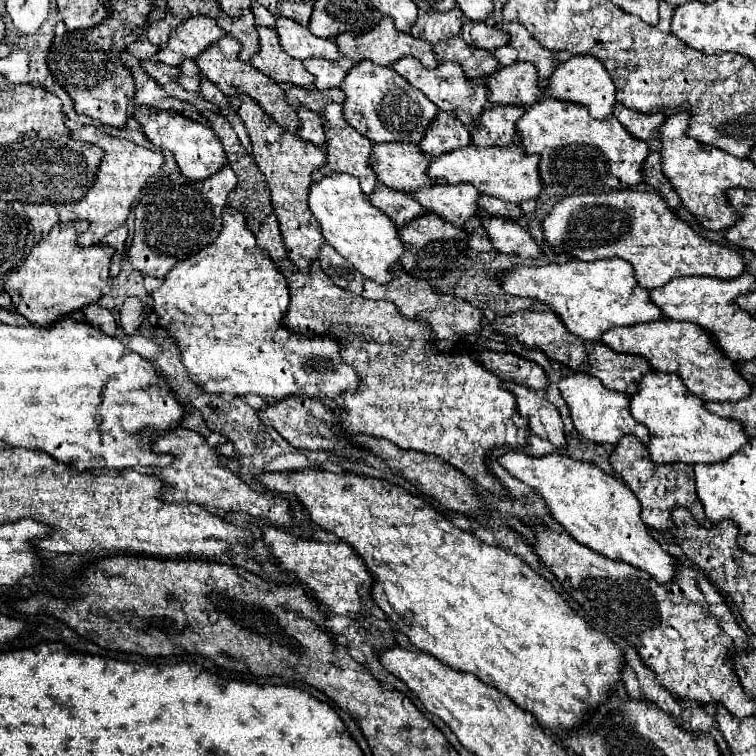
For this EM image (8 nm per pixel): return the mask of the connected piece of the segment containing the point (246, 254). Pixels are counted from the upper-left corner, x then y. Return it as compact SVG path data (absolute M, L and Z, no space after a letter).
M225 206L223 218L225 224L217 242L205 246L205 250L189 256L187 260L181 260L165 276L163 286L151 294L153 312L159 316L157 324L167 328L167 332L179 340L183 364L193 382L207 392L229 392L235 396L259 394L263 398L273 398L273 402L289 396L327 398L341 396L343 392L357 392L361 386L361 376L341 358L341 342L337 342L337 338L329 334L303 336L281 324L289 308L287 280L269 258L267 250L257 248L255 234L249 230L243 212Z

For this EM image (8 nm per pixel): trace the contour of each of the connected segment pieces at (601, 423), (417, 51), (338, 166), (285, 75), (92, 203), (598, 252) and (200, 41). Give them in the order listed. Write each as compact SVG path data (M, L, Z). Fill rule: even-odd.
M581 372L577 376L571 374L571 376L563 378L559 384L561 394L569 404L571 418L573 418L577 432L597 444L613 444L615 446L621 440L621 436L625 436L625 434L633 434L647 444L649 442L647 428L641 422L637 422L635 418L631 418L631 412L629 412L631 398L617 390L607 390L597 378L589 378L589 376L591 374L587 374L587 372Z
M385 16L385 18L379 22L379 26L375 26L373 30L369 30L369 32L365 32L365 34L347 34L347 32L345 32L345 34L339 34L339 36L335 38L335 44L339 46L339 50L341 50L343 56L361 58L361 60L367 58L367 60L373 60L373 62L379 64L379 66L393 66L393 64L395 64L399 58L403 58L403 56L413 56L413 58L421 60L421 64L427 66L427 68L439 66L439 60L437 60L437 54L435 54L435 50L433 50L433 44L431 44L429 40L415 38L415 36L411 36L411 34L407 34L407 32L397 30L391 16Z
M331 102L325 108L325 112L323 112L325 120L327 120L327 132L325 132L325 136L327 136L327 164L321 170L313 172L313 180L315 182L321 182L321 178L329 176L331 172L345 172L345 174L353 174L353 176L357 176L361 180L361 190L365 190L365 194L373 194L375 188L377 188L377 184L379 184L377 182L377 174L373 172L373 168L369 164L373 142L369 138L365 138L363 134L359 134L345 120L341 106L343 104L339 104L339 102Z
M259 28L259 38L261 38L261 52L251 58L251 64L257 70L261 70L265 76L273 78L279 84L291 84L305 90L315 86L313 74L307 72L301 60L291 58L283 50L275 30Z
M83 126L81 130L73 132L75 140L83 140L83 142L91 142L97 144L105 150L105 158L99 166L97 172L97 182L93 184L93 190L89 190L89 194L85 198L81 198L81 202L73 204L73 212L79 220L89 220L91 226L85 234L81 234L79 242L89 246L89 244L97 244L101 242L111 230L119 228L121 224L127 222L133 202L137 200L139 192L145 188L147 178L153 174L159 174L159 170L163 168L163 154L159 150L147 150L143 146L137 146L125 138L113 138L105 132L101 132L95 126Z
M611 190L603 194L567 196L543 220L543 232L557 254L571 254L579 260L611 256L629 260L635 268L637 282L647 290L661 288L679 276L737 278L745 270L745 258L737 250L697 234L653 190Z
M193 16L173 30L169 42L159 50L159 60L169 66L181 66L185 58L197 58L209 46L219 42L225 30L217 26L213 18Z

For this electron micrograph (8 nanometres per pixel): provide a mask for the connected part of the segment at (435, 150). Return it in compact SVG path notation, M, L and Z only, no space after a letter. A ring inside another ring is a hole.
M439 112L433 120L433 126L429 126L425 138L419 142L419 148L429 156L441 156L469 144L471 136L461 120L455 114Z

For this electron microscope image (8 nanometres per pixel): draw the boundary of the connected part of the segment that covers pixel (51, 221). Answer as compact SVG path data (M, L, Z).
M41 204L41 206L25 206L25 212L29 216L29 222L39 234L39 238L45 238L55 224L59 224L57 210L51 204Z

